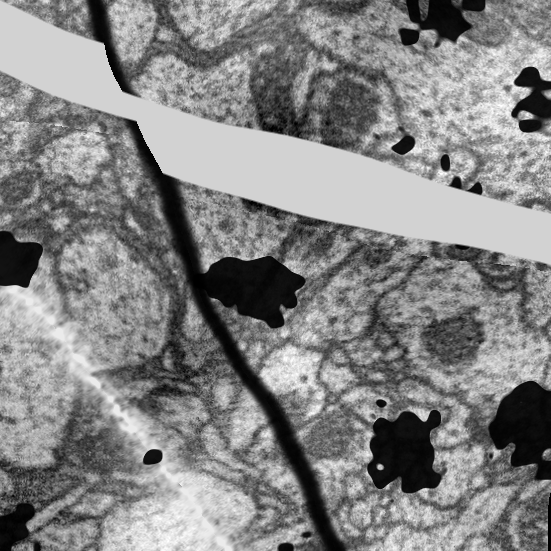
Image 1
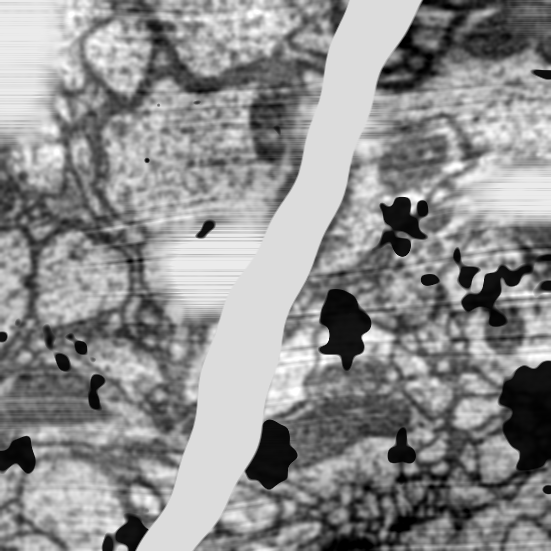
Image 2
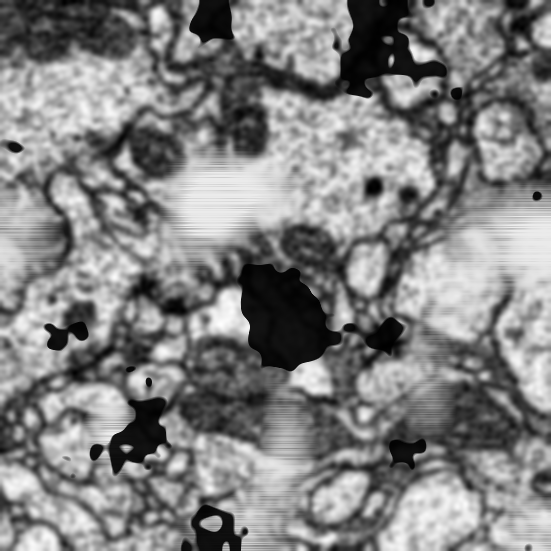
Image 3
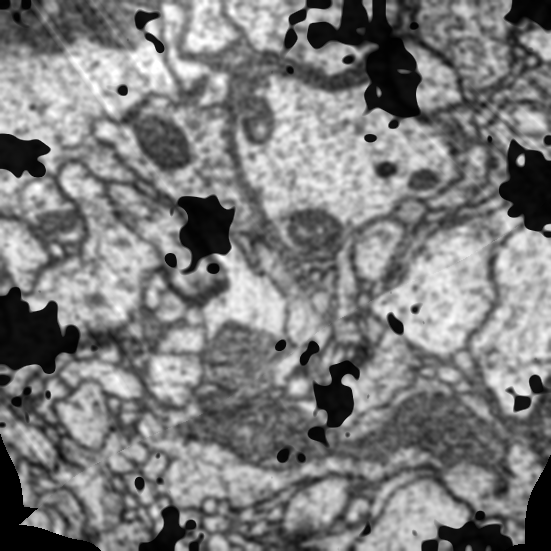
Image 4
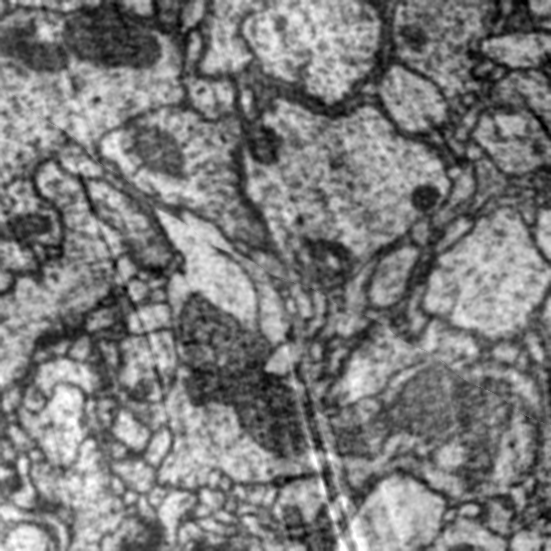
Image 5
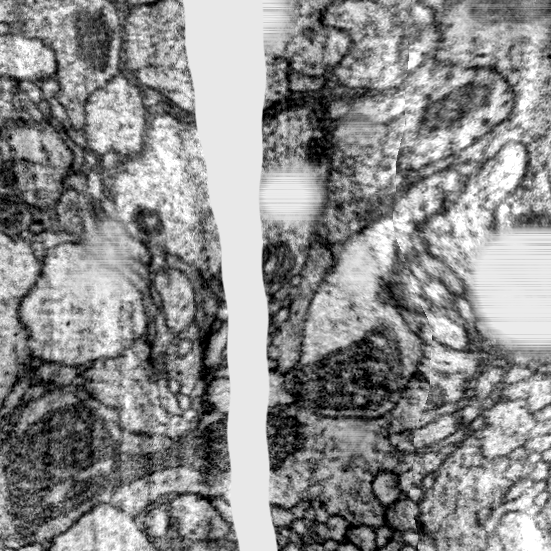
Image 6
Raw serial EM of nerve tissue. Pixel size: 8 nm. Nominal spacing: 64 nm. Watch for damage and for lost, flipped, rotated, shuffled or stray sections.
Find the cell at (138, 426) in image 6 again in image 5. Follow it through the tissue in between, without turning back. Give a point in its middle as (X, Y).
(394, 344)

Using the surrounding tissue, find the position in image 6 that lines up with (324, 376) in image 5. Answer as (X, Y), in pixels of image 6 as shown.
(182, 406)

